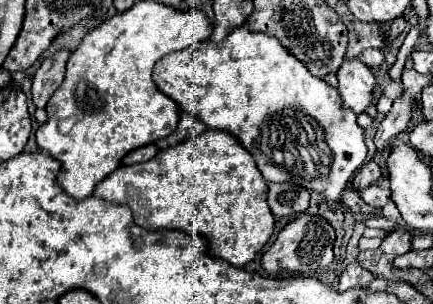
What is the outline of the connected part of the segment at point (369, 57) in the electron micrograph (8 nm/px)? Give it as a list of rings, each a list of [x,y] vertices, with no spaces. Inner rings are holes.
[[[365,49],[359,59],[367,65],[367,67],[379,67],[383,63],[383,53],[379,49]]]

